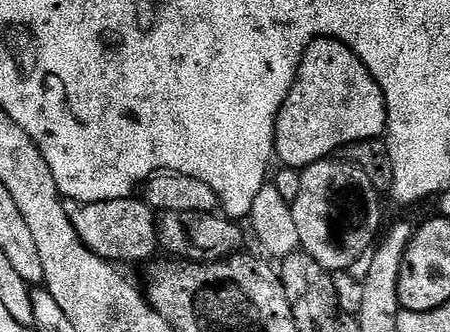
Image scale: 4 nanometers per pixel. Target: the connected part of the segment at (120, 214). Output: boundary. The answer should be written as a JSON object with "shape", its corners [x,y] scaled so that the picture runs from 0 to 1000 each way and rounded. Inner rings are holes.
{"shape":[[[304,590],[180,611],[149,602],[147,645],[151,660],[160,660],[160,684],[169,684],[169,708],[178,708],[178,720],[216,774],[236,786],[331,789],[344,771],[340,762],[353,759],[347,633]]]}

